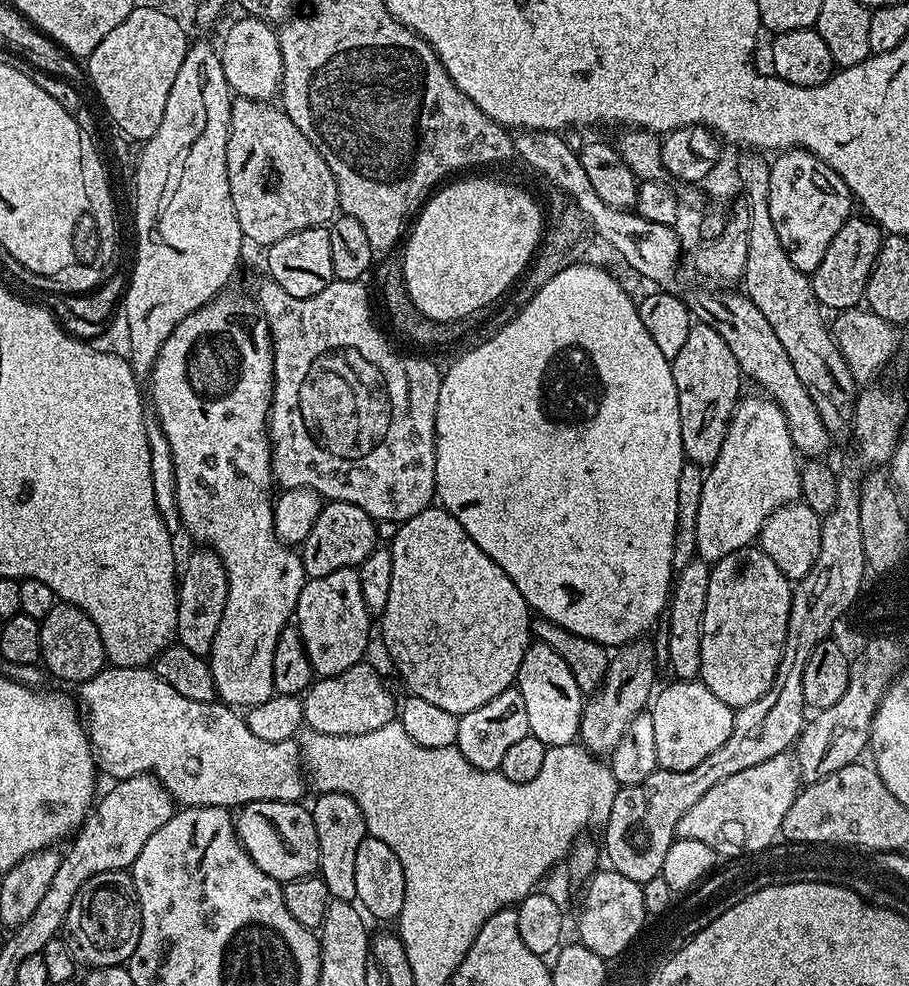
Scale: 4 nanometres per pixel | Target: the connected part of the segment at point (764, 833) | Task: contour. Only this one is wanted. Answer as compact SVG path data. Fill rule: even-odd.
M783 752L766 762L758 762L758 766L750 766L750 770L742 770L742 774L733 774L731 778L718 782L718 786L710 786L710 790L706 790L706 794L702 794L702 798L698 798L682 818L678 818L676 839L694 838L694 842L706 842L706 846L713 848L721 857L740 856L743 852L759 854L772 847L781 835L780 827L786 818L786 810L790 810L801 787L800 767L796 764L795 755Z

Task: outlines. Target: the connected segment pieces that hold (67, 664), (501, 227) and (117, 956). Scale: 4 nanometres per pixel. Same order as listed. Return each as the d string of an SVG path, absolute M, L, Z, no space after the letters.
M57 602L54 610L50 610L50 614L46 614L46 618L40 621L40 629L42 630L42 654L40 659L43 667L45 669L48 667L58 679L69 680L73 686L79 686L85 680L94 678L94 674L98 674L106 666L102 634L98 634L98 626L94 626L94 622L80 608L75 608L72 604Z
M476 176L473 180L460 180L449 188L443 188L421 207L407 233L403 245L402 271L406 290L414 306L418 306L426 318L440 324L451 324L454 320L476 316L479 308L494 303L521 279L522 273L537 254L545 224L539 202L516 184L503 184L500 180Z
M127 871L107 872L94 874L94 878L78 890L78 898L74 898L74 906L70 906L62 932L77 965L93 969L127 965L134 946L138 946L141 926L140 899L131 875Z

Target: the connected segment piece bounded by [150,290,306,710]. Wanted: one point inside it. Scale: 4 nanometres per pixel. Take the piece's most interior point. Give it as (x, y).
(212, 381)

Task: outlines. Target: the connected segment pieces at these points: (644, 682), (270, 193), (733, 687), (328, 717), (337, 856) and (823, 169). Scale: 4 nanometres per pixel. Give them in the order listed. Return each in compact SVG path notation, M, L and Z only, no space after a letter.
M641 638L630 644L621 644L611 653L608 669L604 672L598 691L585 703L578 740L597 758L607 757L614 751L618 742L622 742L636 715L645 711L653 699L654 689L657 687L658 652L649 641L649 645L646 641L647 639Z
M236 96L230 110L230 138L226 142L226 170L238 226L242 226L245 241L252 243L253 240L261 246L278 242L298 230L327 225L337 215L340 206L336 179L330 174L330 166L326 166L326 158L322 158L310 138L290 122L283 107L272 106L267 100Z
M749 546L726 554L726 558L711 565L710 590L706 590L706 610L702 614L702 666L699 679L726 706L738 709L758 702L774 682L782 650L786 646L786 630L790 622L793 581L787 580L782 570L774 564L774 558L759 546Z
M361 662L342 670L337 676L321 676L302 696L304 723L311 731L322 734L366 734L395 721L396 702L384 680L368 665Z
M322 792L310 804L315 829L318 832L318 874L326 882L326 890L333 900L356 900L354 890L354 858L358 854L358 846L362 846L368 835L366 822L362 818L362 810L354 798L345 792Z
M792 148L785 150L771 161L770 170L770 219L774 221L774 230L778 230L778 239L786 250L790 262L798 266L798 270L811 274L822 262L822 257L826 254L826 246L834 242L834 234L842 230L842 226L848 220L848 217L854 212L854 197L846 182L822 158L810 154L804 148Z

